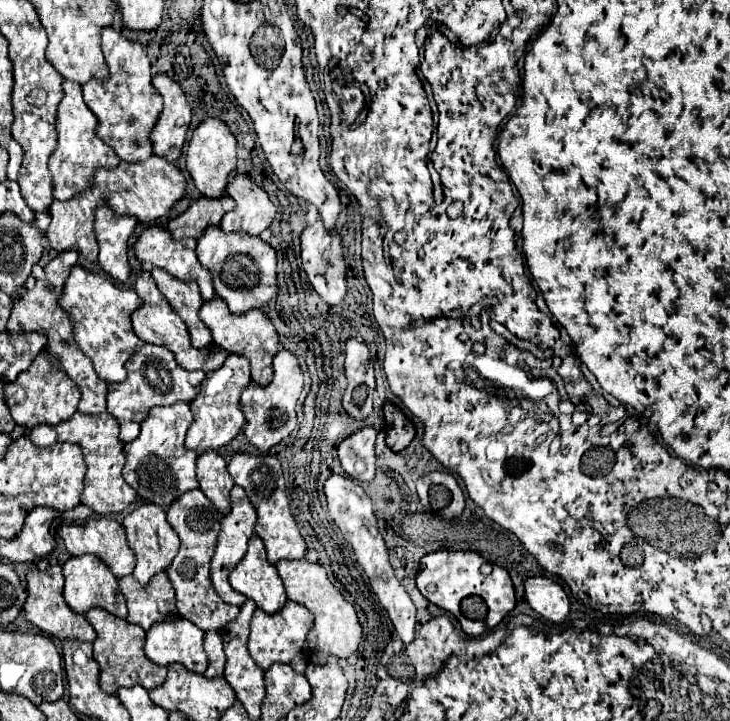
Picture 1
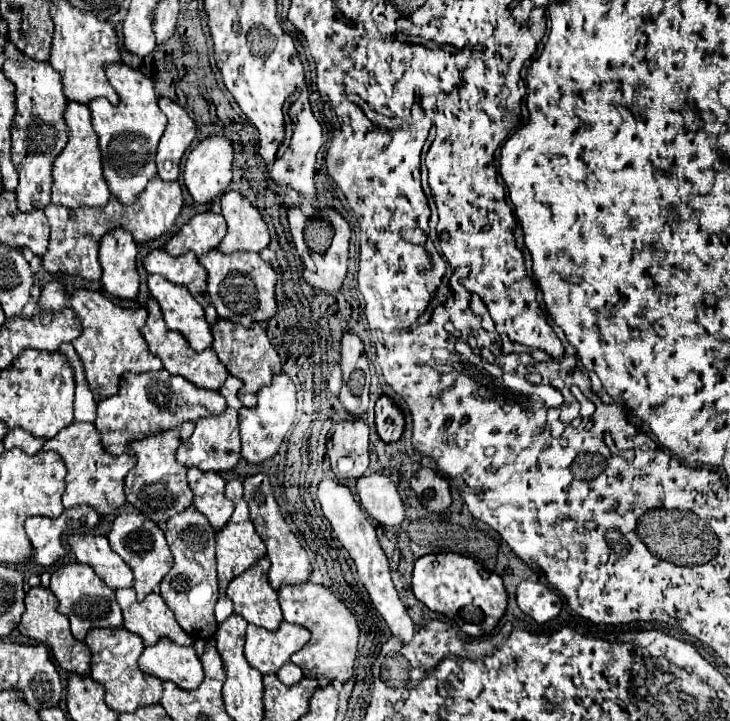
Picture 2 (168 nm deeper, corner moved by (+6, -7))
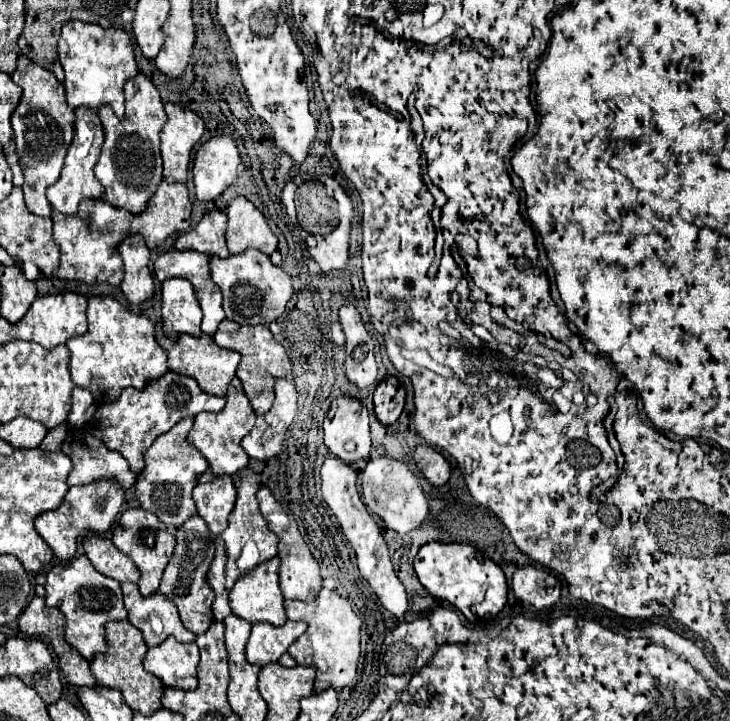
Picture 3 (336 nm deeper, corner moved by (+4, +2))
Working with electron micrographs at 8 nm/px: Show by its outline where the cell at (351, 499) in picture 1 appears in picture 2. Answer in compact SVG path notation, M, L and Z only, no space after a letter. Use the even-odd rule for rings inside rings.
M325 478L319 482L319 488L317 488L317 498L319 498L319 504L323 508L323 514L325 518L331 522L333 526L333 532L337 534L339 542L343 544L343 548L349 552L349 556L353 558L355 562L355 568L357 568L357 574L359 574L359 580L363 582L363 586L367 588L369 592L369 598L373 602L373 606L377 608L377 612L383 616L383 620L387 622L389 630L399 636L405 644L413 638L415 634L415 628L413 628L413 622L403 606L403 602L399 600L397 596L397 590L391 582L391 574L389 574L389 564L387 564L387 556L385 552L381 550L379 542L377 542L377 534L375 534L375 528L369 524L365 512L361 510L361 506L355 502L351 490L341 484L339 480L335 478Z

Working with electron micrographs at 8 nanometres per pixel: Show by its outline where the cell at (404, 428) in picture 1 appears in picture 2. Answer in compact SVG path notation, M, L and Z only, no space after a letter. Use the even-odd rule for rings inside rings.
M381 396L375 404L375 428L383 442L397 442L403 434L403 412L389 396Z

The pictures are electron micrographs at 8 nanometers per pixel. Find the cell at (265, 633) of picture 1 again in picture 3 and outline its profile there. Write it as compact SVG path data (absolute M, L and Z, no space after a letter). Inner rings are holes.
M287 619L281 627L273 627L269 623L253 623L251 637L245 647L247 661L261 667L267 663L277 663L279 657L287 651L287 647L305 631L305 623L291 619Z

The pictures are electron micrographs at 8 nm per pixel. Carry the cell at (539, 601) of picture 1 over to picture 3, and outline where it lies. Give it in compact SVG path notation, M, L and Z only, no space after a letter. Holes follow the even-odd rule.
M527 565L513 573L511 589L521 601L531 603L535 609L547 609L559 601L561 583L555 575Z

